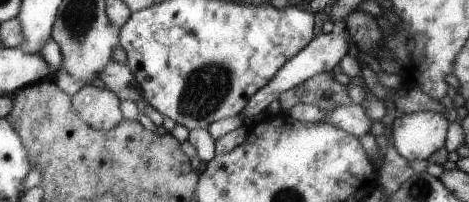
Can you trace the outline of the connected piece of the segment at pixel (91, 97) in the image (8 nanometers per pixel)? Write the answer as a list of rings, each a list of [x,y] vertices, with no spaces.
[[[88,85],[79,89],[71,97],[71,107],[91,128],[98,130],[112,130],[125,120],[120,110],[120,99],[113,91]]]

